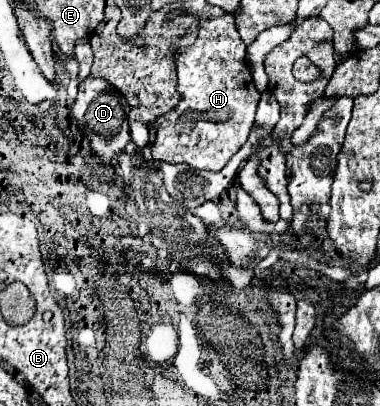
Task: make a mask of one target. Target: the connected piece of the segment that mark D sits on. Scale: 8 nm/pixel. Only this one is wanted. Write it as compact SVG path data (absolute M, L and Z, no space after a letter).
M88 76L86 80L82 80L78 84L78 98L72 106L72 116L76 118L82 132L90 138L94 152L102 160L116 158L116 154L122 152L122 148L130 142L130 130L128 130L128 118L126 118L126 112L128 112L126 100L116 90L110 90L110 88L112 86L106 80Z

